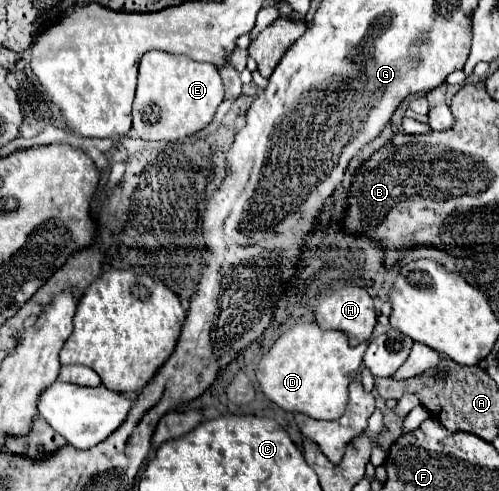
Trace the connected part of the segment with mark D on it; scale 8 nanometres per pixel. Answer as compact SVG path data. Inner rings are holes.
M298 323L282 333L256 367L262 393L284 411L306 413L308 417L334 421L346 411L348 385L356 377L368 343L350 347L342 331L324 331L316 323Z

